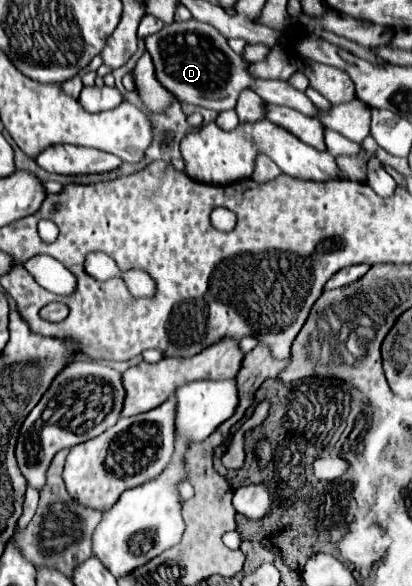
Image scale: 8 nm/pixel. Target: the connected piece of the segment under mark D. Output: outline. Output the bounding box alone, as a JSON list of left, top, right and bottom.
[145,20,319,118]

